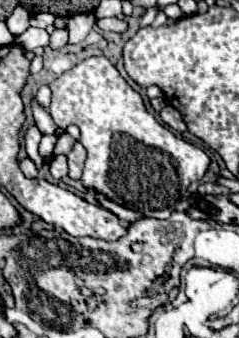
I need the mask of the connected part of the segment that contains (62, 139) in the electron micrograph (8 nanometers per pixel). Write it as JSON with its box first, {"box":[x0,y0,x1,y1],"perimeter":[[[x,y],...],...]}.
{"box":[54,133,74,155],"perimeter":[[[68,133],[60,135],[58,141],[56,141],[56,145],[54,145],[54,155],[62,155],[62,153],[66,155],[72,149],[72,145],[74,145],[74,139]]]}

